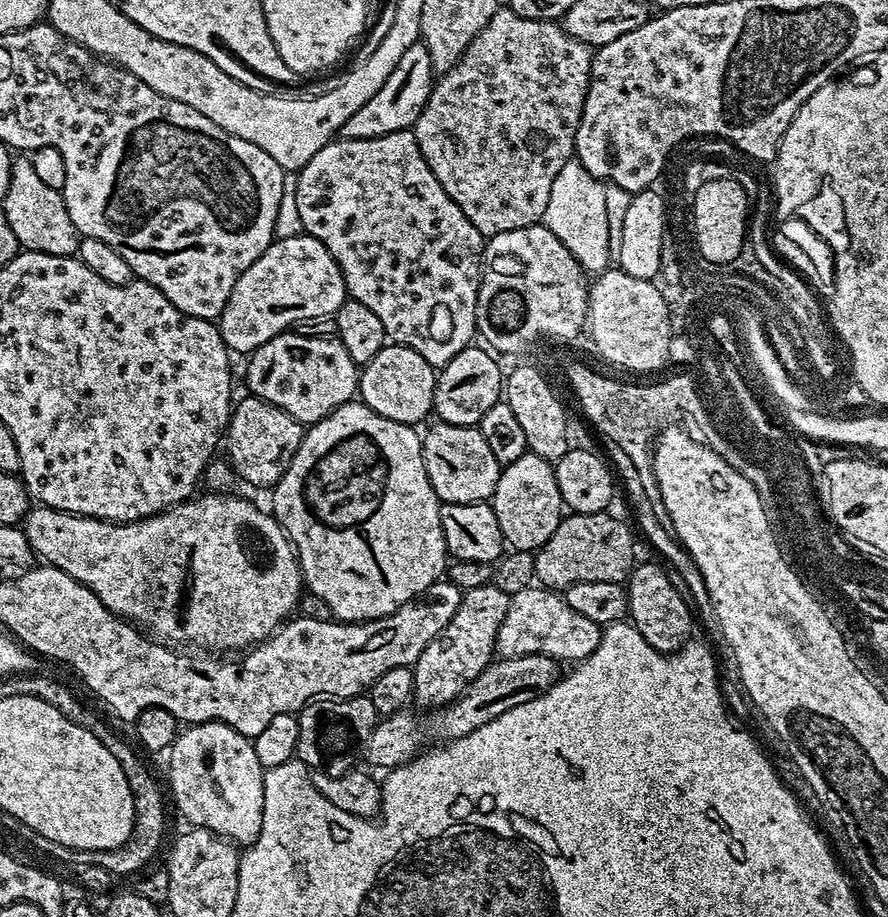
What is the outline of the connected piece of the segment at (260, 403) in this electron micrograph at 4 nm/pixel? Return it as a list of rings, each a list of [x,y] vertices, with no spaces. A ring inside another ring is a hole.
[[[251,394],[245,397],[245,400],[235,401],[222,436],[222,448],[228,451],[227,463],[239,479],[241,476],[246,483],[268,490],[280,481],[290,466],[306,428],[290,414],[286,414],[286,410],[267,404],[265,400]]]

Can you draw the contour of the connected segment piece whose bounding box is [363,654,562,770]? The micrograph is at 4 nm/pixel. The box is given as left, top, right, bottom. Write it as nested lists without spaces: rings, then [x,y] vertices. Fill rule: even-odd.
[[[542,654],[493,659],[492,663],[486,666],[486,670],[478,674],[478,678],[468,683],[468,687],[457,700],[451,700],[443,708],[412,712],[413,709],[407,707],[401,712],[383,717],[363,745],[364,752],[374,767],[384,768],[383,770],[410,764],[429,746],[466,738],[466,734],[478,730],[478,726],[486,726],[486,722],[498,718],[498,714],[506,714],[506,710],[514,710],[514,706],[522,706],[540,693],[550,690],[550,686],[554,686],[557,680],[561,679],[560,668],[557,660]]]

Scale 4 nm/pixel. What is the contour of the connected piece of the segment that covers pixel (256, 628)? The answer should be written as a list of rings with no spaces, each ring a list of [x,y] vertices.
[[[208,494],[212,496],[200,496],[197,495],[195,498],[189,498],[183,500],[181,504],[175,504],[174,507],[168,508],[165,512],[159,512],[157,516],[148,516],[144,520],[135,520],[129,524],[112,524],[109,520],[96,520],[92,516],[76,516],[73,512],[63,512],[62,510],[54,510],[53,508],[45,508],[43,506],[32,506],[28,509],[28,515],[24,517],[22,521],[22,527],[26,538],[30,542],[33,553],[37,557],[40,556],[41,561],[47,562],[51,567],[62,570],[66,574],[70,574],[70,578],[74,578],[78,582],[82,582],[82,586],[86,586],[91,590],[98,599],[102,602],[102,606],[109,608],[114,615],[120,616],[123,620],[127,620],[137,626],[139,626],[145,633],[151,634],[155,639],[161,642],[171,642],[173,645],[176,644],[197,644],[197,649],[207,650],[212,654],[236,654],[241,650],[249,650],[255,648],[257,644],[262,644],[267,641],[268,637],[275,633],[276,629],[280,627],[281,624],[285,623],[297,611],[298,605],[300,603],[300,598],[302,595],[302,589],[305,587],[306,581],[300,574],[300,563],[296,557],[296,549],[292,547],[290,541],[288,541],[288,536],[284,532],[284,527],[276,521],[276,517],[272,515],[271,511],[259,508],[256,504],[251,504],[248,500],[243,500],[240,496],[228,496],[232,494]]]

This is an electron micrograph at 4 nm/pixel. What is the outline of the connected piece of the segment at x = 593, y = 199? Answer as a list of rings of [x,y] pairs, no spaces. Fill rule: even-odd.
[[[573,158],[558,170],[554,186],[550,186],[550,202],[546,202],[543,225],[574,254],[574,258],[584,267],[585,273],[599,274],[613,263],[609,249],[609,221],[606,218],[605,181],[594,178],[586,166]]]

